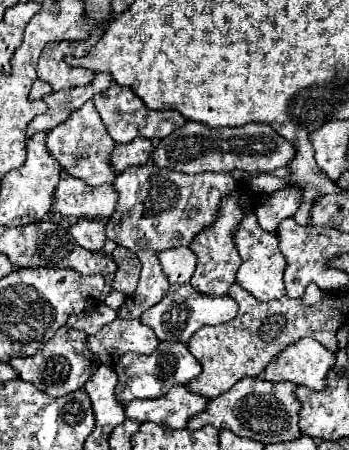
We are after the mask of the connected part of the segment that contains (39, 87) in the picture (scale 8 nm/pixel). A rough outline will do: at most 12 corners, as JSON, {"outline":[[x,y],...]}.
{"outline":[[42,79],[32,85],[30,99],[52,93],[52,85]]}

